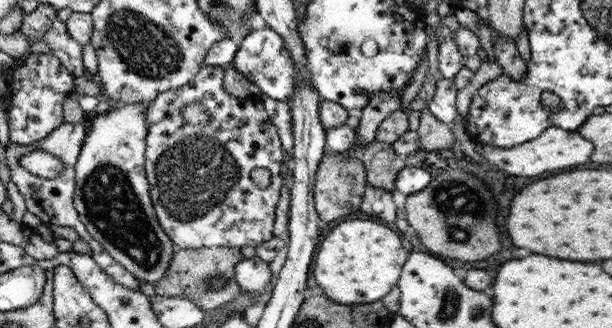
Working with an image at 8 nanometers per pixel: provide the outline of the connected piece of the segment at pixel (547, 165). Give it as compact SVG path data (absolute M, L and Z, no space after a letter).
M553 125L546 128L535 140L529 140L515 148L495 148L489 144L477 144L475 151L482 158L486 158L491 164L499 166L501 170L505 170L509 174L541 176L545 172L555 172L555 170L565 170L565 168L587 164L593 154L593 144L577 134L577 131L567 131Z

